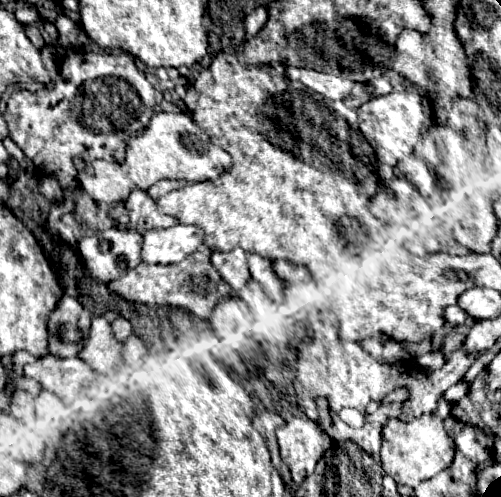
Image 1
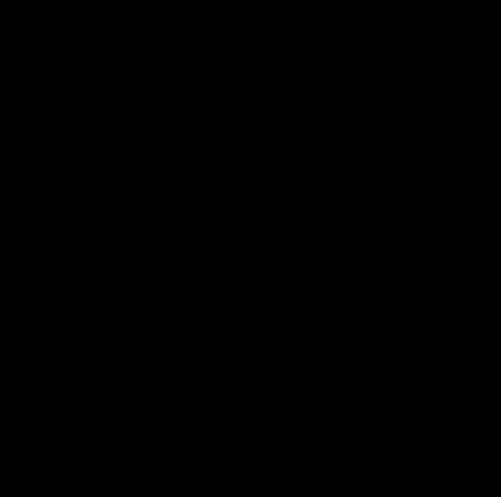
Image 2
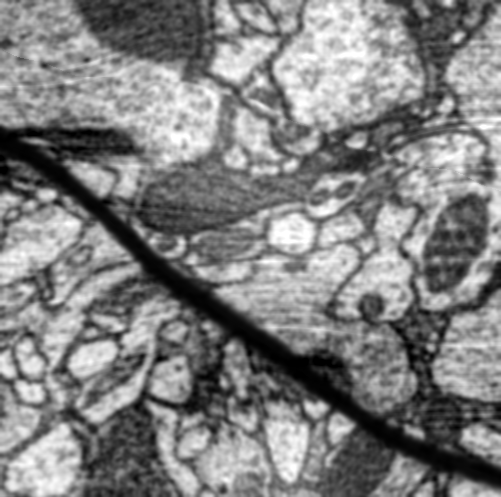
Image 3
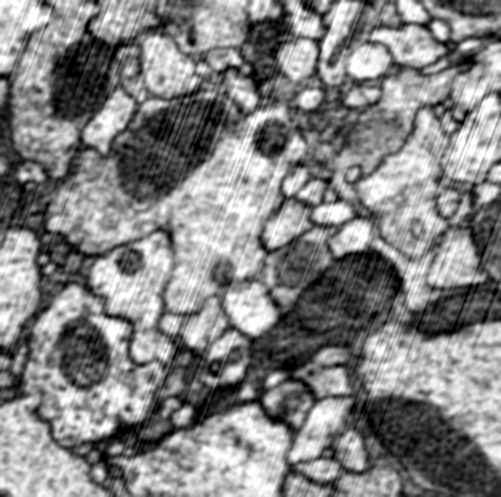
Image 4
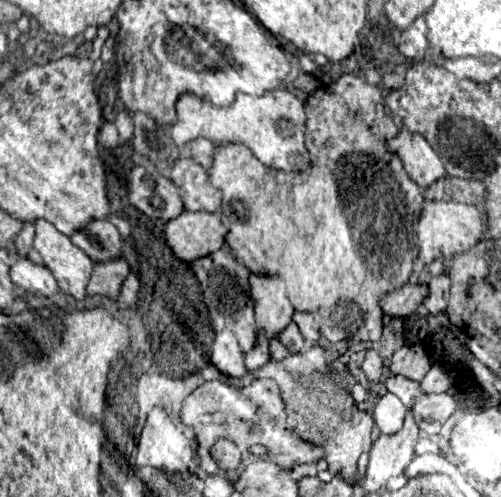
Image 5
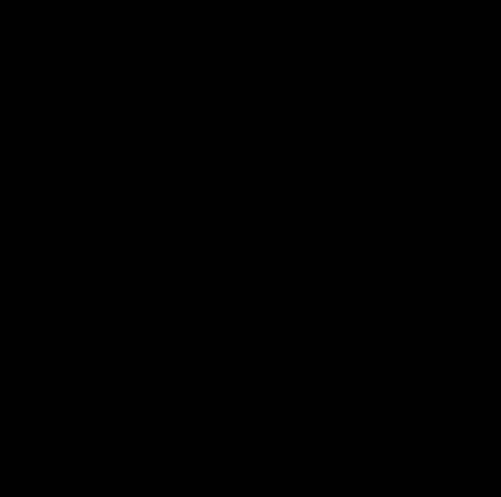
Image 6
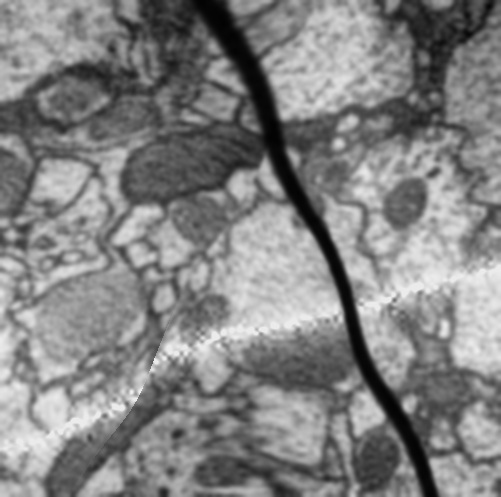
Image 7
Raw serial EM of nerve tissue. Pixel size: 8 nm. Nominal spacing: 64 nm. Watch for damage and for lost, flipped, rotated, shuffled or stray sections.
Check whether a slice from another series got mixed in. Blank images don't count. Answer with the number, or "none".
none

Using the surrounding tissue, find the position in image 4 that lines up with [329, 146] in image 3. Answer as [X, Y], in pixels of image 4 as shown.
[247, 407]

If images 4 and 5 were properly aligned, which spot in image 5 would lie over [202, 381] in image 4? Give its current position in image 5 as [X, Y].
[139, 161]

